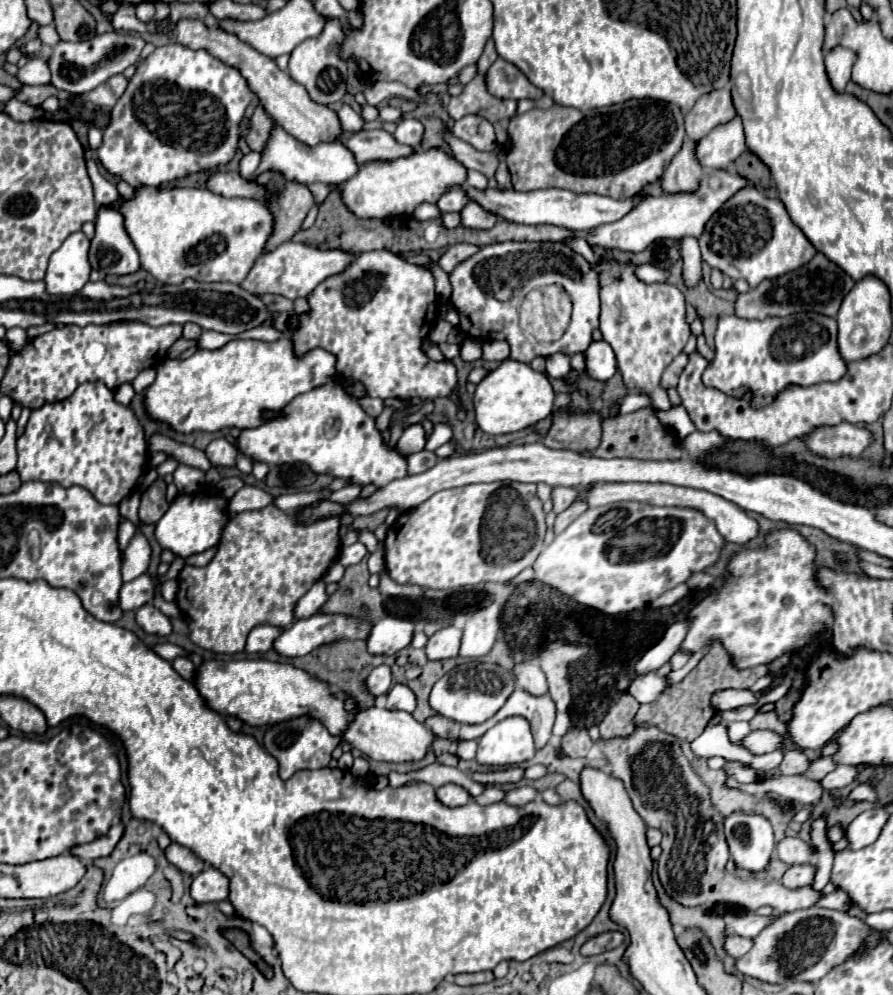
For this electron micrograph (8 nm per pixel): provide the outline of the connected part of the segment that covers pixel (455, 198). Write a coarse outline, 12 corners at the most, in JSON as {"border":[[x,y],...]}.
{"border":[[446,191],[438,199],[442,213],[460,211],[468,203],[464,191]]}

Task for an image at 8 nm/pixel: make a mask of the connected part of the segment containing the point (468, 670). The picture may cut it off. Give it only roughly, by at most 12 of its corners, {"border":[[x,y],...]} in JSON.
{"border":[[470,661],[434,685],[430,707],[476,725],[512,695],[500,665]]}

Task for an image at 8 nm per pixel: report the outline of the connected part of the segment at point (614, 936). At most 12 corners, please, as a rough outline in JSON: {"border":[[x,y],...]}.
{"border":[[604,931],[588,939],[580,953],[600,955],[624,943],[622,931]]}

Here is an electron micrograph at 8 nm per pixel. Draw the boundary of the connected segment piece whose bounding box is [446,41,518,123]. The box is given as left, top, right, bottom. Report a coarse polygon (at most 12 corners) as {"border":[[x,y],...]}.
{"border":[[488,41],[476,77],[446,107],[454,121],[480,115],[490,123],[516,115],[516,101],[488,93],[486,73],[496,61]]}

